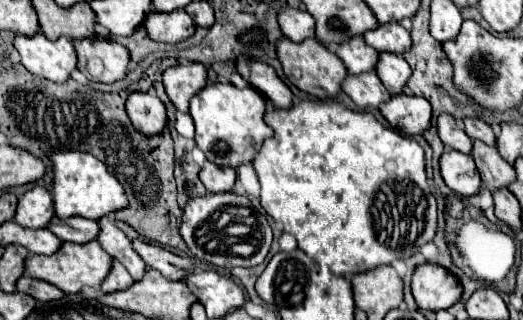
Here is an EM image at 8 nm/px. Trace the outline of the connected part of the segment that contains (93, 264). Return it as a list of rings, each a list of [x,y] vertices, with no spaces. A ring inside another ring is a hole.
[[[91,240],[87,244],[73,244],[73,242],[63,242],[61,248],[51,254],[51,256],[37,256],[37,254],[29,254],[25,258],[25,272],[31,278],[37,280],[45,280],[57,288],[61,288],[63,292],[71,292],[77,294],[83,286],[89,288],[99,288],[103,278],[107,276],[111,268],[111,256],[99,246],[97,240]]]

